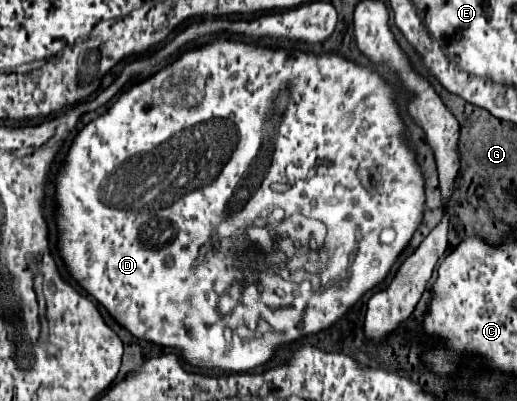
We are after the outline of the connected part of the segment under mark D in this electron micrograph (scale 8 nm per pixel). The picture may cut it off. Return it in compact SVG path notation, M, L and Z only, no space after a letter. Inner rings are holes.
M220 38L214 44L184 52L176 62L162 68L152 78L132 86L112 104L112 108L106 114L98 116L78 132L56 180L60 256L64 258L70 274L88 290L88 294L92 294L102 306L106 306L106 310L114 316L114 320L120 322L126 330L130 330L136 338L144 338L160 346L178 348L184 360L188 360L194 366L204 366L224 372L252 370L268 362L278 346L290 344L306 334L314 334L332 326L366 290L374 288L387 276L381 283L383 288L386 288L402 262L441 221L444 215L443 202L440 202L440 206L436 206L432 200L428 202L426 196L424 212L424 178L420 166L414 160L414 152L410 152L410 148L402 140L402 132L404 132L404 124L394 104L394 90L370 68L356 66L354 62L348 62L336 54L296 52L296 56L290 56L286 50L258 48L258 46L248 46L244 42ZM276 206L284 208L288 216L300 212L306 218L316 218L326 224L328 244L338 244L336 252L348 254L348 268L344 282L334 278L332 284L322 284L320 288L314 288L312 284L302 284L302 292L306 292L306 298L294 298L294 282L284 280L278 272L272 270L264 270L258 282L234 282L230 268L236 256L232 252L224 252L222 242L226 238L230 240L240 228L248 226L256 218L270 216ZM420 220L422 220L423 232L418 228Z

